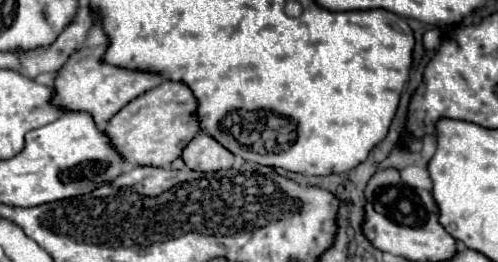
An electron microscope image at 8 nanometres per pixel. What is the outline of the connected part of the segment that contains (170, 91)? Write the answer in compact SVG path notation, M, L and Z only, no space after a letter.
M167 79L159 87L129 101L119 113L115 113L105 133L111 137L115 149L129 163L169 167L171 161L181 157L185 145L197 133L201 133L201 125L197 117L197 99L185 83Z

